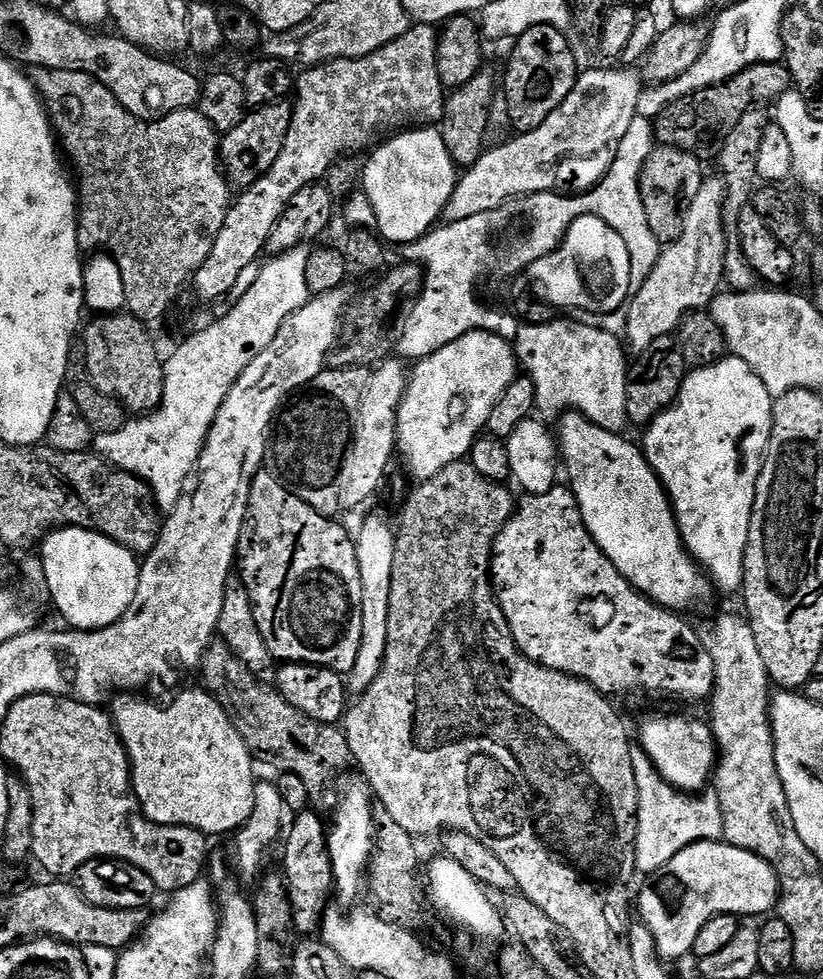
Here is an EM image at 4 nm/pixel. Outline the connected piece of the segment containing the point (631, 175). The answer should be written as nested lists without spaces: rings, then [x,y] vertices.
[[[637,114],[630,122],[626,134],[617,141],[610,167],[598,185],[589,194],[583,195],[583,215],[596,214],[604,220],[629,248],[631,258],[630,290],[634,293],[642,288],[650,271],[660,260],[662,244],[646,222],[644,200],[641,198],[640,176],[645,161],[654,151],[654,130],[651,117]]]

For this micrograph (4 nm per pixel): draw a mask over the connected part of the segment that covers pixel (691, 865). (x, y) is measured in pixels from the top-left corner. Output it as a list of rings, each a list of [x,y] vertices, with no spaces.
[[[703,840],[682,849],[665,866],[664,873],[654,886],[644,887],[638,896],[638,914],[641,924],[653,938],[656,953],[661,959],[689,955],[697,936],[706,922],[718,915],[737,918],[758,916],[766,910],[766,868],[767,861],[758,855],[738,848],[724,840]]]

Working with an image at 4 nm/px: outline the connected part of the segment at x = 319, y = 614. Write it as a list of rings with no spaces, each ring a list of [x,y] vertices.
[[[260,470],[252,479],[251,488],[246,497],[246,515],[240,527],[240,543],[238,549],[238,575],[244,582],[248,592],[249,602],[252,604],[253,616],[256,619],[258,630],[265,640],[269,654],[273,661],[291,662],[293,664],[318,664],[321,668],[333,668],[335,672],[348,674],[358,658],[359,646],[362,642],[362,582],[360,581],[359,562],[356,560],[356,549],[353,541],[338,526],[312,508],[311,503],[301,500],[292,490],[289,490],[280,480],[267,470]]]

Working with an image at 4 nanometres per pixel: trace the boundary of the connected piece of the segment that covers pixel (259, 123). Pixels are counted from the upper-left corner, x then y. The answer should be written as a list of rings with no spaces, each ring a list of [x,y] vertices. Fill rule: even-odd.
[[[268,103],[264,107],[253,107],[240,124],[223,133],[218,144],[218,155],[222,161],[222,171],[233,189],[249,188],[271,168],[284,149],[284,139],[291,121],[292,110],[287,103]]]

